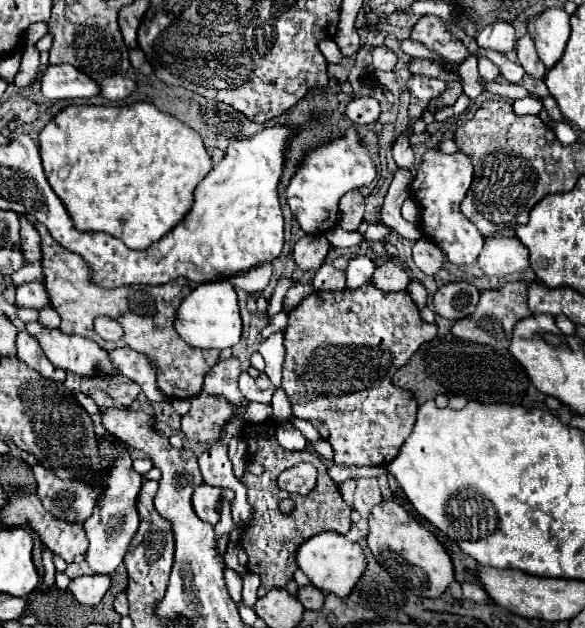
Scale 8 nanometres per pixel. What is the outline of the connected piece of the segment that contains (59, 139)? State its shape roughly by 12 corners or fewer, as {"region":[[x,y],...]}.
{"region":[[153,104],[67,106],[39,134],[81,232],[131,250],[213,168]]}

